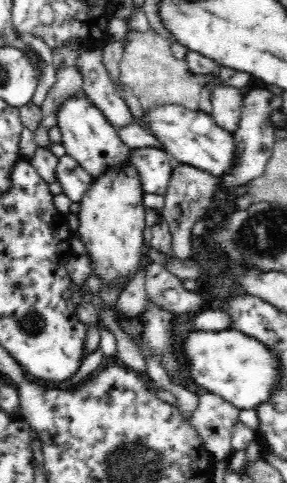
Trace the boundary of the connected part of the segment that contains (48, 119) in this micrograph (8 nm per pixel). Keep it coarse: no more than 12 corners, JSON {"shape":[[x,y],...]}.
{"shape":[[64,64],[41,106],[41,123],[33,131],[39,147],[51,145],[49,129],[58,125],[62,103],[84,94],[75,66]]}

